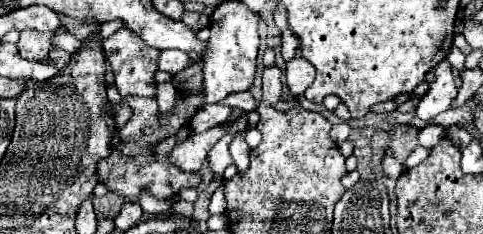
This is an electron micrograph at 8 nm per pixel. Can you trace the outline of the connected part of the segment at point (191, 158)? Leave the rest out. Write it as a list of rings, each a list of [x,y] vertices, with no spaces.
[[[232,108],[232,114],[230,114],[230,118],[228,118],[226,124],[210,128],[208,132],[202,132],[202,134],[192,134],[186,144],[180,144],[178,148],[174,148],[172,160],[178,164],[178,168],[182,168],[186,172],[200,170],[200,166],[206,160],[210,148],[226,134],[228,124],[234,122],[234,120],[238,120],[242,114],[244,112],[240,108]]]

